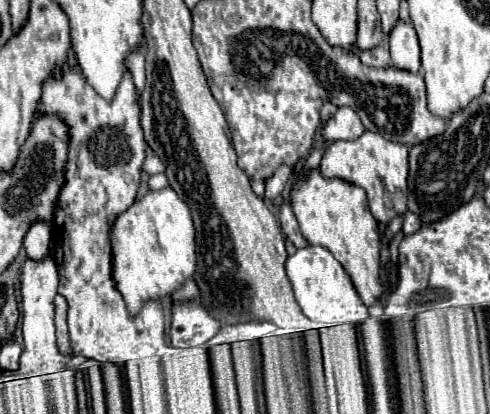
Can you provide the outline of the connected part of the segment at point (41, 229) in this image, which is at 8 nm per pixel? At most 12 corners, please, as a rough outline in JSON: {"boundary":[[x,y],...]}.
{"boundary":[[34,222],[24,238],[30,260],[44,260],[52,232]]}

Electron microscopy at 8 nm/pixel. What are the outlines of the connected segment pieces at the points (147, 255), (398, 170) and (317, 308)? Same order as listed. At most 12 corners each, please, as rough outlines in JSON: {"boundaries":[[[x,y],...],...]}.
{"boundaries":[[[172,188],[110,224],[130,316],[196,270],[196,230]],[[374,132],[332,142],[320,162],[368,194],[388,224],[406,212],[408,146]],[[328,248],[286,260],[310,320],[362,324],[368,308]]]}

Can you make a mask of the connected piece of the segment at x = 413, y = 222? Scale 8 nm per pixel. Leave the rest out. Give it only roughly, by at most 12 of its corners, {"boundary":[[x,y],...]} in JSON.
{"boundary":[[412,212],[404,214],[404,236],[418,232],[420,218]]}

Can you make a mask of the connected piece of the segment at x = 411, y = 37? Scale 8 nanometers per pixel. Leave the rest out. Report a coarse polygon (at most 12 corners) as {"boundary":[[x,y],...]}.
{"boundary":[[410,22],[390,32],[392,64],[420,72],[420,46]]}

